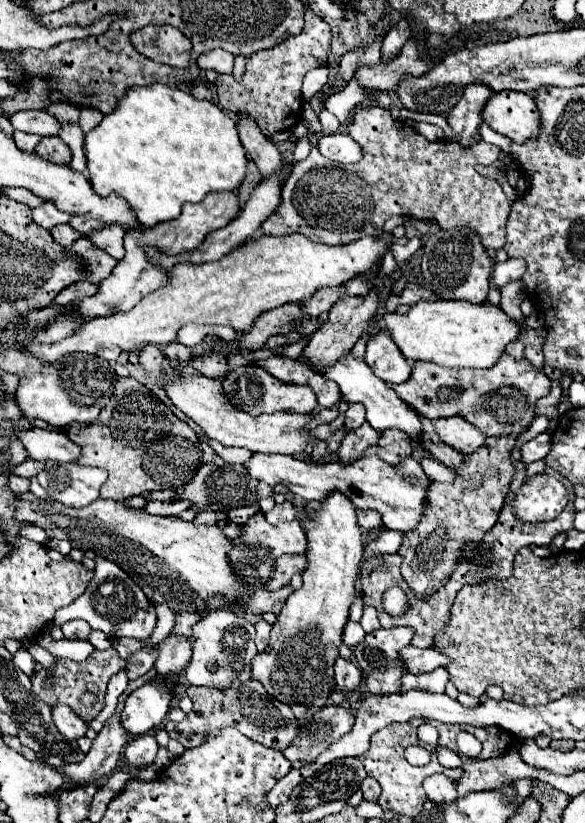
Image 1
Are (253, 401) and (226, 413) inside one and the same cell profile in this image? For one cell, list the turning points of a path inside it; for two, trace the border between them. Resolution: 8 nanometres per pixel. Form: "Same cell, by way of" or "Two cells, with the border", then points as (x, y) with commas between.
Two cells, with the border (222, 380), (222, 388), (229, 401), (235, 407), (245, 410), (249, 415), (257, 416), (263, 413), (272, 415), (277, 412), (306, 415)

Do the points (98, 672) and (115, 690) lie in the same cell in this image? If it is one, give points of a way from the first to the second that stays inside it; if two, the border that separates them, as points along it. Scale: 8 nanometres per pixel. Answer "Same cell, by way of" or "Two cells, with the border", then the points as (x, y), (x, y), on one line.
Two cells, with the border (88, 724), (105, 708), (105, 695), (107, 695), (107, 689), (111, 677), (113, 675), (116, 675), (117, 673), (120, 673), (122, 670), (125, 670)

